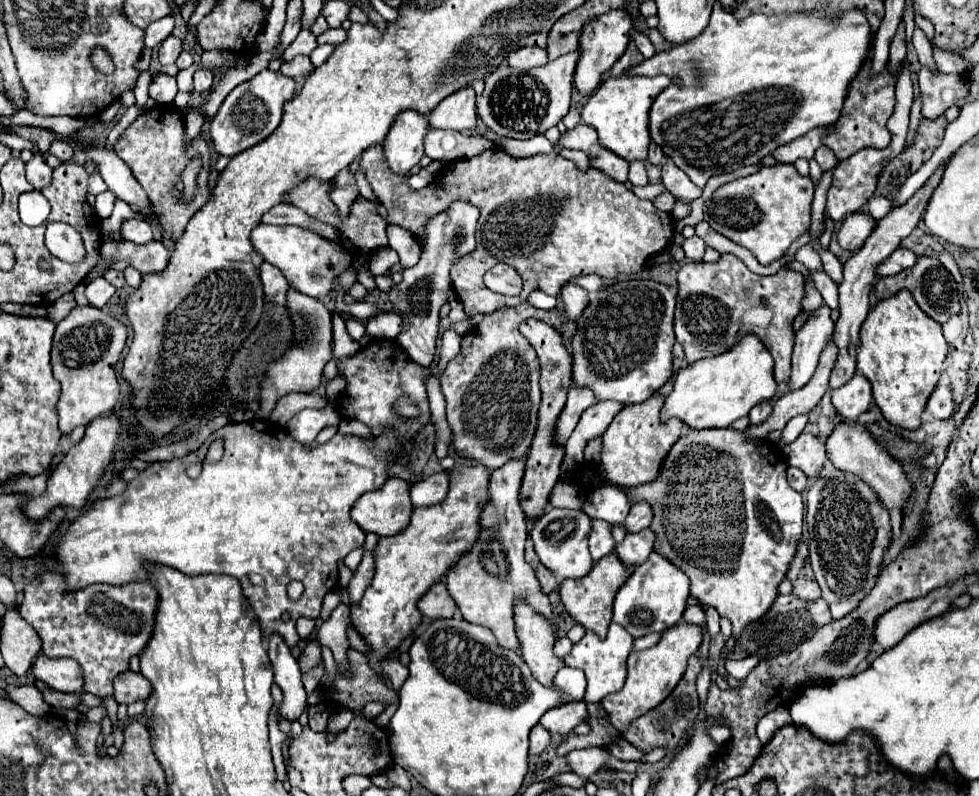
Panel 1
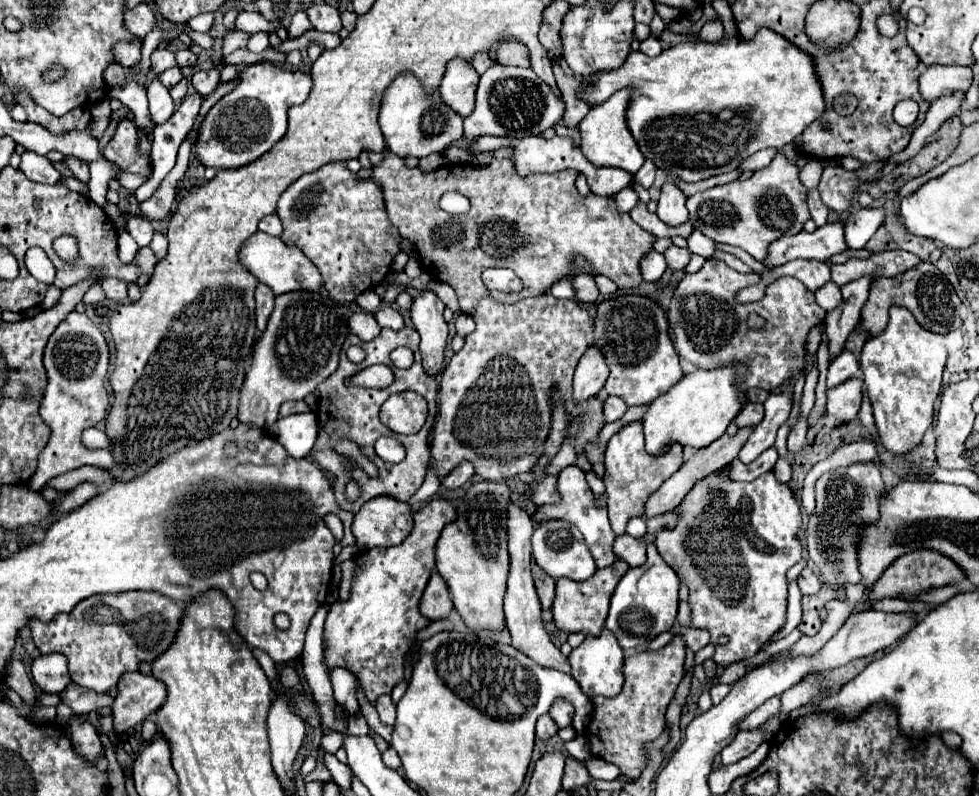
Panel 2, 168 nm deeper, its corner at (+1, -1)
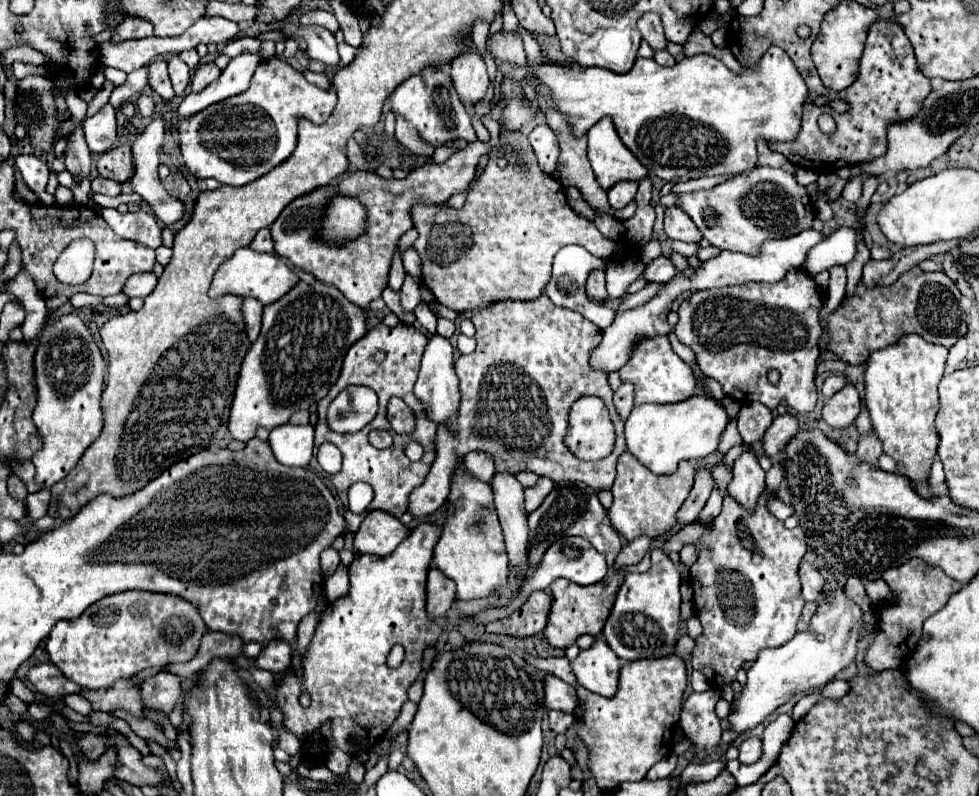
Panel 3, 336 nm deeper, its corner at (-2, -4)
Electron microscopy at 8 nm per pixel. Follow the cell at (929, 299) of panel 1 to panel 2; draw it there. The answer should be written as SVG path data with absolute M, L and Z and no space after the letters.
M919 263L917 267L913 267L905 273L899 273L895 277L877 277L871 285L869 299L861 309L857 329L869 333L867 337L877 337L879 333L883 333L883 329L887 327L887 321L889 321L889 307L891 305L907 307L913 313L915 321L921 323L923 329L927 329L931 333L947 335L949 331L961 327L961 319L959 319L961 299L957 297L949 279L931 263Z

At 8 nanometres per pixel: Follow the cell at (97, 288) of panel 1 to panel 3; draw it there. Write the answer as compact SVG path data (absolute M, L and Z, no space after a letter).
M146 272L146 274L134 274L132 278L128 278L128 282L124 284L122 288L122 294L126 294L128 298L134 298L134 296L140 296L140 298L146 298L154 286L156 286L156 276L152 272Z

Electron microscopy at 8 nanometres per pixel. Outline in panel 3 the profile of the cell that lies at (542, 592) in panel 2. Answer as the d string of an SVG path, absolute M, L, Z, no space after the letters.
M536 590L530 594L526 604L512 616L486 624L486 632L512 634L512 636L532 636L542 632L548 624L548 614L552 608L552 596L546 590Z

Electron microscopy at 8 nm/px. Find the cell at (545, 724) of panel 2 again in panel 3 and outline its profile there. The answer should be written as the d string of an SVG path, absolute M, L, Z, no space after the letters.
M550 710L548 712L550 716L550 728L556 732L556 734L566 734L566 730L572 726L574 722L574 716L572 714L562 714L562 712L556 712L556 710Z

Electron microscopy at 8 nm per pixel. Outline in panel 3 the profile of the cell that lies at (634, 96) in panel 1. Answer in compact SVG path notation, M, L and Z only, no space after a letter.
M602 118L588 130L588 160L598 184L608 190L620 180L640 180L648 170L618 138L612 118Z

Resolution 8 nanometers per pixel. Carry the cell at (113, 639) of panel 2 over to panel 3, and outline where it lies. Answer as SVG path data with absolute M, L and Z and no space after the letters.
M132 590L94 602L76 620L56 622L46 640L46 650L72 682L96 690L112 686L120 678L130 678L144 668L192 660L204 632L206 624L190 602L170 594Z

